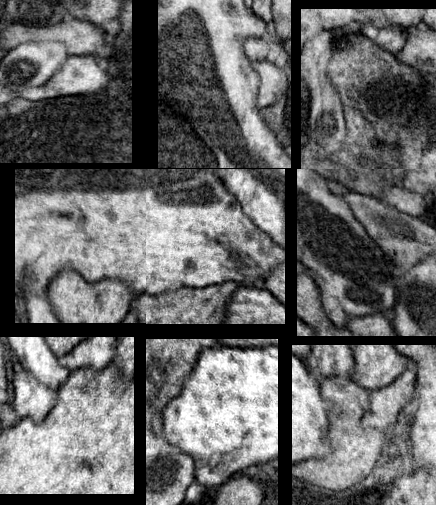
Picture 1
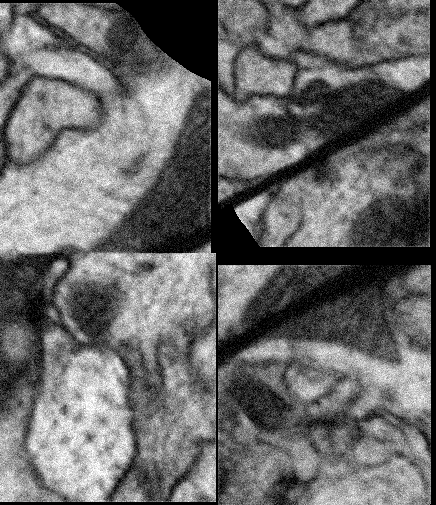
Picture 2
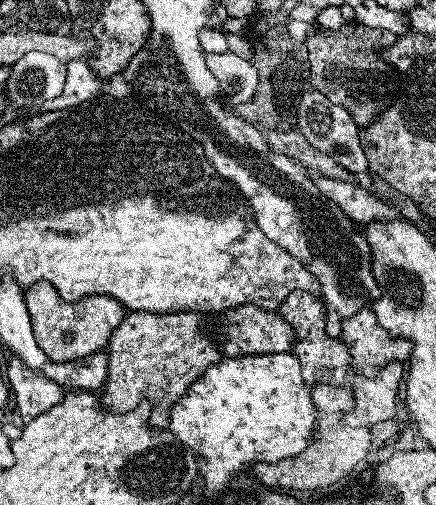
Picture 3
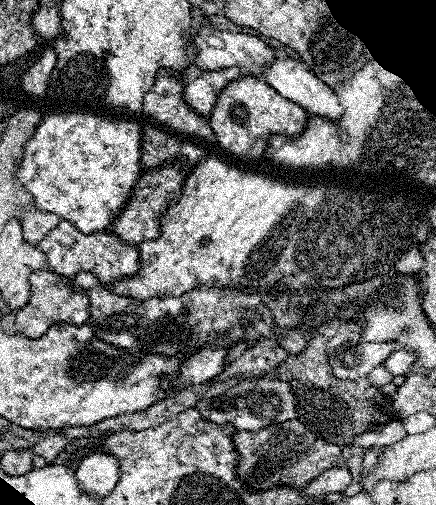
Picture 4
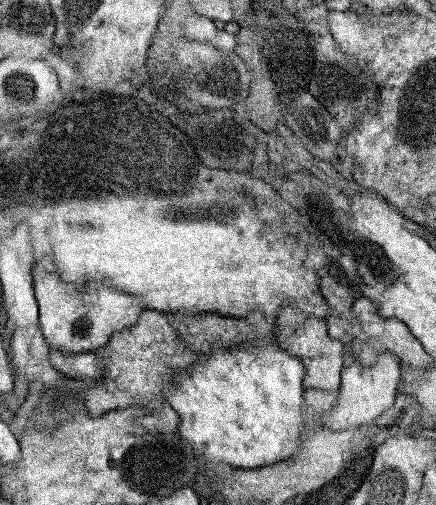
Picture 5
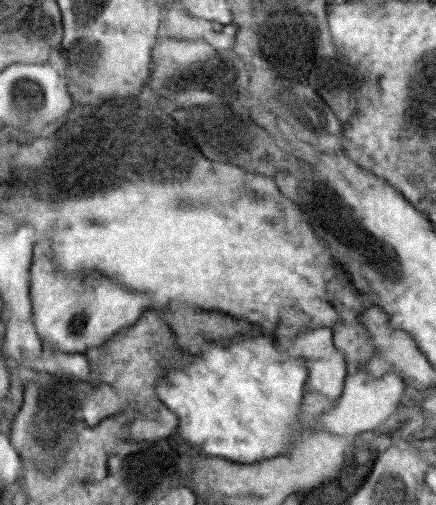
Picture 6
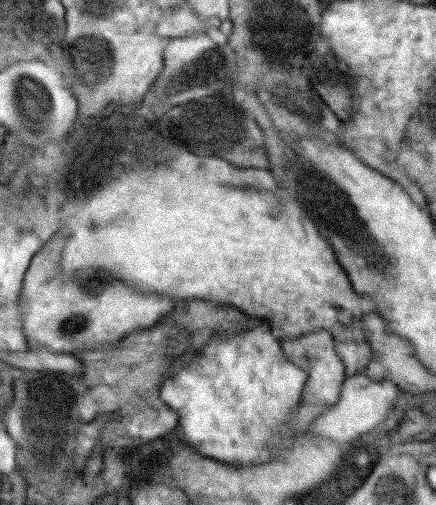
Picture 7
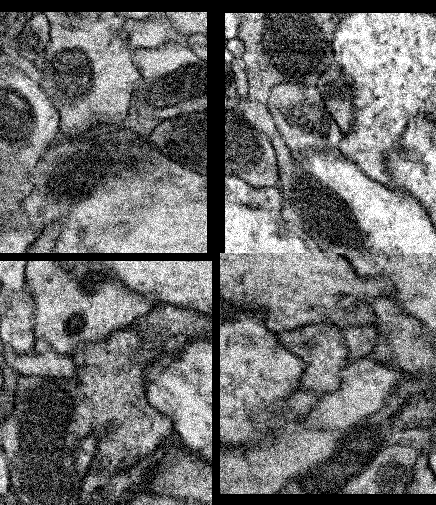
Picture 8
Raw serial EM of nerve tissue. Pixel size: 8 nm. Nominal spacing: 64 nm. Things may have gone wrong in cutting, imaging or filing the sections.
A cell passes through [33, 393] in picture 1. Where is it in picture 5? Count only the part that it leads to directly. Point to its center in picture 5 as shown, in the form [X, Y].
[31, 351]

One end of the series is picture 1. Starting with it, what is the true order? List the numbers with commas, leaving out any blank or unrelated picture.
1, 2, 3, 4, 5, 6, 7, 8

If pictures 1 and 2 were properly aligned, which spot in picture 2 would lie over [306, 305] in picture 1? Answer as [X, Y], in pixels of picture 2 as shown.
[331, 39]

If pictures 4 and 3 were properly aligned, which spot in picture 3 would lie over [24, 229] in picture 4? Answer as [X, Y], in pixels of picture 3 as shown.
[338, 411]

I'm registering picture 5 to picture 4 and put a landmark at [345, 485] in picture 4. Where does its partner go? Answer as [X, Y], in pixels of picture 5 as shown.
[336, 12]

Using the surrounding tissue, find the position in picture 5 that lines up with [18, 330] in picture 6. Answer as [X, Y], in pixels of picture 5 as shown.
[26, 329]

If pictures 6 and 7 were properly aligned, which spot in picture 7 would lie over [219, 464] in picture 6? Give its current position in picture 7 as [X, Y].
[212, 466]

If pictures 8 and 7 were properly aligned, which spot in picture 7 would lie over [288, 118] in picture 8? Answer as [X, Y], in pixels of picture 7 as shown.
[273, 98]

